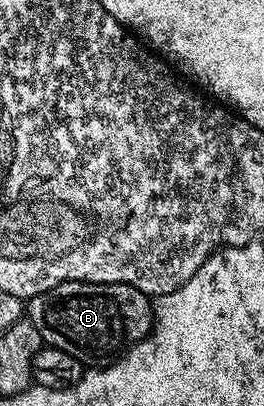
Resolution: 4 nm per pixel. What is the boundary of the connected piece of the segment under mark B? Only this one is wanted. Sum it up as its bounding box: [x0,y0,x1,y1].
[27,282,153,364]

